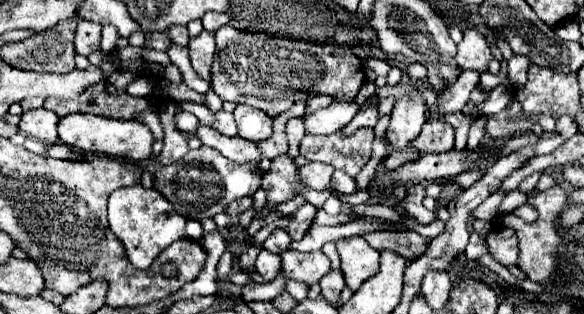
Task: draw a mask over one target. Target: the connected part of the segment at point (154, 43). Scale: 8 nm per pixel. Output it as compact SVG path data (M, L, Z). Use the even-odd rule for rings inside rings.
M164 32L146 36L146 46L144 46L144 48L154 48L154 50L162 50L162 52L166 52L168 46L170 46L170 44L168 44L168 36L164 36Z

